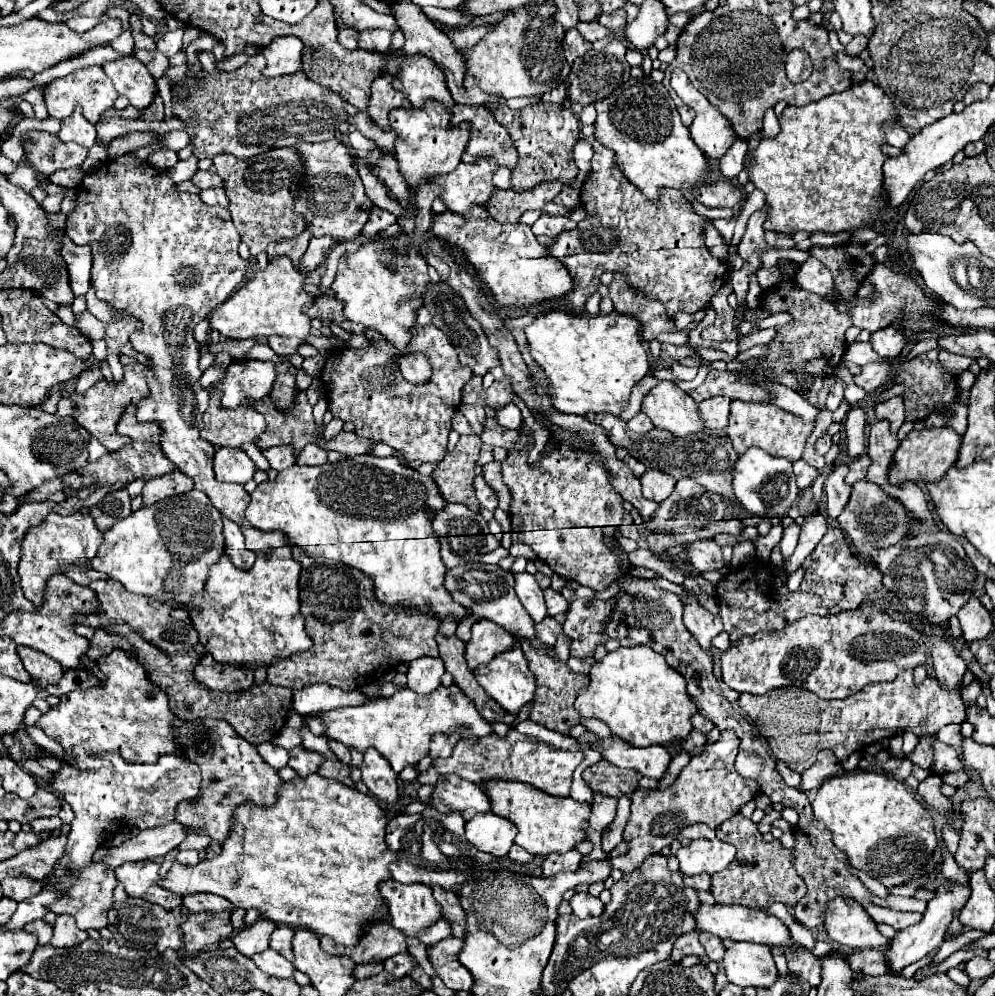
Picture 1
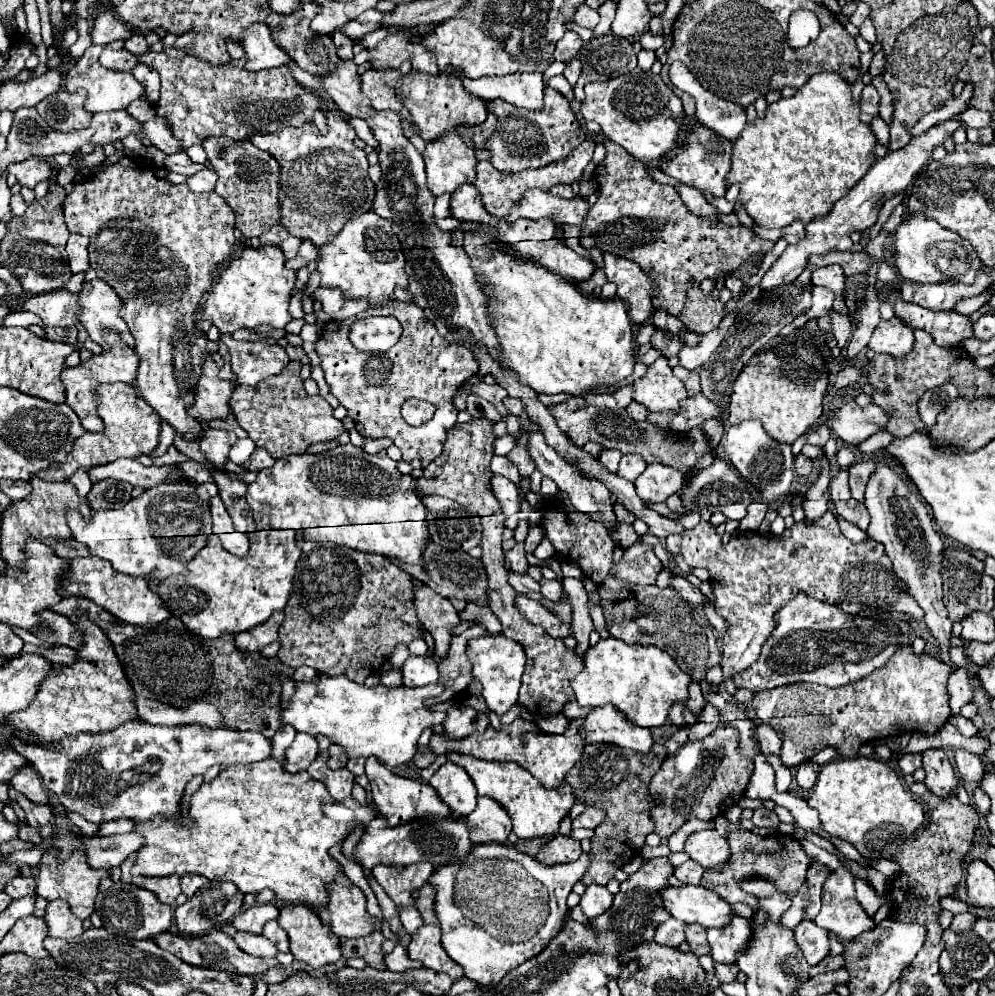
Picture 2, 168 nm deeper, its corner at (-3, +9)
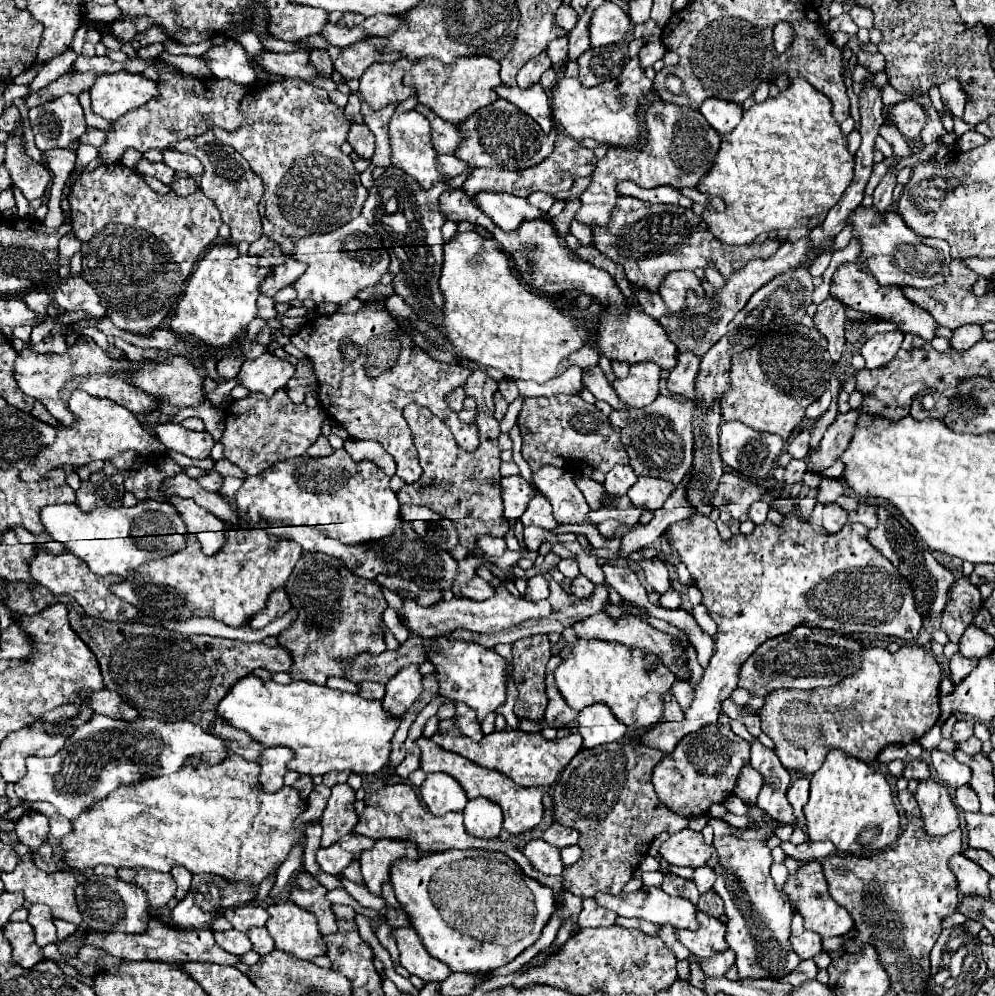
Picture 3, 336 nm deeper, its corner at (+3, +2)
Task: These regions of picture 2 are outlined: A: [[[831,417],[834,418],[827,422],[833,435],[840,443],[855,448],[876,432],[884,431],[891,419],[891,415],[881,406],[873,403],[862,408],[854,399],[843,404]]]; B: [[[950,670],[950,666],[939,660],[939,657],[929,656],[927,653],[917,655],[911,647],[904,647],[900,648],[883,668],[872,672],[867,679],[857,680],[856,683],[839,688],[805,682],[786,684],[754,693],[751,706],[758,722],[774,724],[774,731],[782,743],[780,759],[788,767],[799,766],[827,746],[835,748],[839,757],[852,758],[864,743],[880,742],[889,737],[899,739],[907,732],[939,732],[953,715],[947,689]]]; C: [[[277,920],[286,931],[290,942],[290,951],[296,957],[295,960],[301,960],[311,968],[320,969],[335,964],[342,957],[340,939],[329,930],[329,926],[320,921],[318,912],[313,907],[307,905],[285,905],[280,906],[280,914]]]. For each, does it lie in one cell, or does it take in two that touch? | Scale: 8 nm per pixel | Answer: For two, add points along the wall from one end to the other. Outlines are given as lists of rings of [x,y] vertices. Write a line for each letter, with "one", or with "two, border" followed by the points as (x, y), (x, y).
A: one
B: one
C: one

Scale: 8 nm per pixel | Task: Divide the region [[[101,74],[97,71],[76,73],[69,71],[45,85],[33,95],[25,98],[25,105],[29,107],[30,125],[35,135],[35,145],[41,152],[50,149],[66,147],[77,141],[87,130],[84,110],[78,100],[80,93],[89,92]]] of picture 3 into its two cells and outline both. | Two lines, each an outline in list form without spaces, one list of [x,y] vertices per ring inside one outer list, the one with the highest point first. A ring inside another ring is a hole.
[[[69,71],[69,73],[57,77],[52,83],[45,85],[33,95],[25,98],[25,105],[32,109],[58,99],[58,97],[63,97],[65,94],[78,96],[80,93],[89,92],[94,86],[96,79],[100,76],[101,74],[97,73],[97,71],[82,73]]]
[[[72,94],[29,109],[29,116],[35,145],[44,153],[70,145],[87,130],[82,105]]]

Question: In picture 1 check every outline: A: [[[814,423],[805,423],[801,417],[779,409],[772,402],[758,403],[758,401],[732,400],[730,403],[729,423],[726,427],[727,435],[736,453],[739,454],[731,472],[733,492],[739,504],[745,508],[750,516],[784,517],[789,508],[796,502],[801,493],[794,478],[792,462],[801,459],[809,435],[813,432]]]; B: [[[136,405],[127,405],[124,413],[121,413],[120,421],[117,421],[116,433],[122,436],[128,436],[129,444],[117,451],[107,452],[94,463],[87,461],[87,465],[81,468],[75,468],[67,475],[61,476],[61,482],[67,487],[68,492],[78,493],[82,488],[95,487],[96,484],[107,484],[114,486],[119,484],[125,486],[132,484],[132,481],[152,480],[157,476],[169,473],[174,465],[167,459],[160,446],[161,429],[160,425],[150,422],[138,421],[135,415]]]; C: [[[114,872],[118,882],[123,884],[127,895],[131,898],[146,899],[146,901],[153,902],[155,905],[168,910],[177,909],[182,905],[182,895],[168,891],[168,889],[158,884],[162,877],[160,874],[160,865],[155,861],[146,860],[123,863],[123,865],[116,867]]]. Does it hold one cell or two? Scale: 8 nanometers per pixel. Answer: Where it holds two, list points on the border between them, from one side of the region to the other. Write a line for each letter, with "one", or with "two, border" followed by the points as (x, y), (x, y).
A: two, border (739, 455), (749, 446), (754, 445), (763, 448), (774, 456), (784, 456), (791, 462)
B: one
C: one

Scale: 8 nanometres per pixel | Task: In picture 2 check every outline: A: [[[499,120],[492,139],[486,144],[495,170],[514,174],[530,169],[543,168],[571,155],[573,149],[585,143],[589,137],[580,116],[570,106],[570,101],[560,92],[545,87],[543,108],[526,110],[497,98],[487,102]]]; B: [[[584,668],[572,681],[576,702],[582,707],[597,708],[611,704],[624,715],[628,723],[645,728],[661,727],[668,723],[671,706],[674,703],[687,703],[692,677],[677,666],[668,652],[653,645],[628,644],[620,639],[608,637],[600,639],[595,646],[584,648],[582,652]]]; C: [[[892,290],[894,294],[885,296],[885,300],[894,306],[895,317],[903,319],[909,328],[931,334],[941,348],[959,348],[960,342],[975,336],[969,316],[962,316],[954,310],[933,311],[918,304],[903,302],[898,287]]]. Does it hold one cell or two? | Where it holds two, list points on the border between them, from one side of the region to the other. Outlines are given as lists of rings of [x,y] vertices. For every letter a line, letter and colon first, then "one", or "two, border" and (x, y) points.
A: one
B: one
C: one

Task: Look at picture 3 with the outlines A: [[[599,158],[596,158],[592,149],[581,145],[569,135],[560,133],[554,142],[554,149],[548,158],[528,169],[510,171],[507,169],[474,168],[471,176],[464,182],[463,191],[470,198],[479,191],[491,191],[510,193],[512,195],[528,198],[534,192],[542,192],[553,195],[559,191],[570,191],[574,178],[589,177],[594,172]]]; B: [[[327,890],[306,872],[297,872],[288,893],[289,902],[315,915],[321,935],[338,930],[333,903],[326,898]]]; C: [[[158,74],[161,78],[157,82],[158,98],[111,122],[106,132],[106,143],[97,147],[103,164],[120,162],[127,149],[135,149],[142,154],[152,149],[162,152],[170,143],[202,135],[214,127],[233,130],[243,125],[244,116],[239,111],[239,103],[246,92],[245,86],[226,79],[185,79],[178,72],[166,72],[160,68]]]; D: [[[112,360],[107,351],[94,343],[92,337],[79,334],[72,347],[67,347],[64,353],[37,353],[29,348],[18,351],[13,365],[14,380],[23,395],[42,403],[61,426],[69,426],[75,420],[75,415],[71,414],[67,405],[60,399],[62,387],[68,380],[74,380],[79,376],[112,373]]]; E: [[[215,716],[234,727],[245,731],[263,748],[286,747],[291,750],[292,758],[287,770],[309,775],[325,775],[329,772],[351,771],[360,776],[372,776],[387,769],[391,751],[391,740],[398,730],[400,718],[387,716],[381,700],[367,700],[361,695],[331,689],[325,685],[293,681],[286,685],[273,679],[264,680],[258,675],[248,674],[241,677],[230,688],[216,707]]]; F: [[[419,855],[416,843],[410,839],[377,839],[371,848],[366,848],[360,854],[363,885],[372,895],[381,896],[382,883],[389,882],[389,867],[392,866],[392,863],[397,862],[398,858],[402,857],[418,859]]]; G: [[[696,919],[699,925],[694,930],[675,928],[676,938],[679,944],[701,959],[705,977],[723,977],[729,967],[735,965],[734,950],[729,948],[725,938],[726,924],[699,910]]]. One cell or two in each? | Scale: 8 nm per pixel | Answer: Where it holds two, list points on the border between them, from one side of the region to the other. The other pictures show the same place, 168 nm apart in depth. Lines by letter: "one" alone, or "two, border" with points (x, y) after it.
A: one
B: one
C: one
D: one
E: one
F: one
G: two, border (728, 948), (717, 950), (701, 959)

